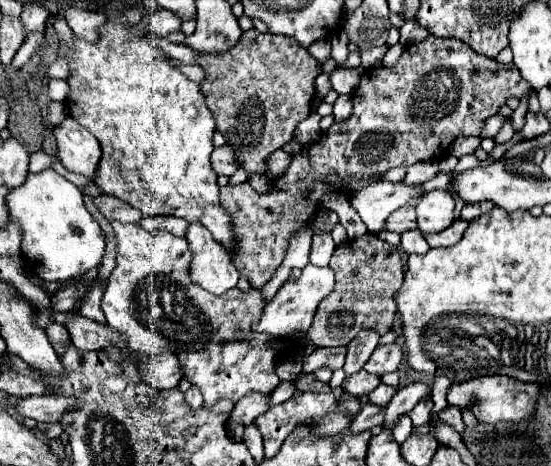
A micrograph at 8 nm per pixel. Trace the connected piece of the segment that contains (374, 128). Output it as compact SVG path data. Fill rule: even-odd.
M429 36L423 42L409 44L393 68L377 66L363 72L357 92L353 94L353 114L347 120L335 122L327 132L321 132L321 138L315 144L303 146L299 154L293 154L285 174L271 182L273 188L263 194L257 194L249 182L221 188L221 206L229 212L237 236L237 256L231 258L233 266L253 288L263 288L287 256L289 240L293 234L309 226L309 220L321 208L325 194L339 190L349 196L351 192L357 192L357 188L365 188L365 184L379 182L381 174L395 166L439 160L449 152L455 138L477 136L483 128L483 120L497 114L497 108L503 106L507 98L521 98L531 92L533 88L529 88L529 82L519 76L513 64L499 64L497 60L485 58L461 40Z

